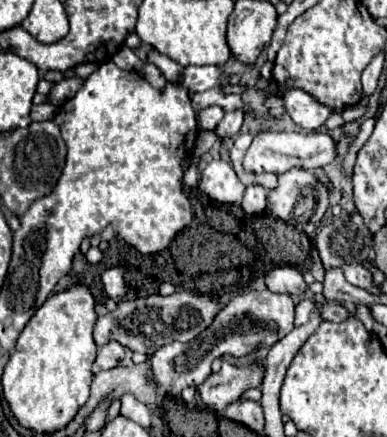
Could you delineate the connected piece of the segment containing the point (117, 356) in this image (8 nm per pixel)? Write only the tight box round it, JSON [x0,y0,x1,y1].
[96,342,124,370]

